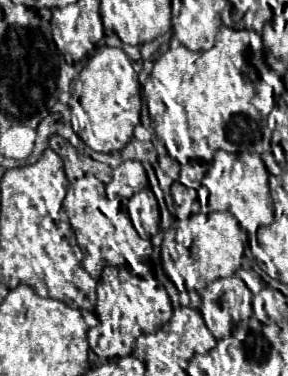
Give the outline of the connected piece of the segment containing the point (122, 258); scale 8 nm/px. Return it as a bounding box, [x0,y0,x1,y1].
[61,143,153,277]

